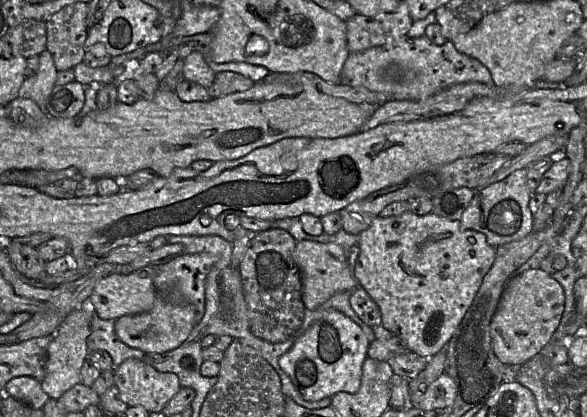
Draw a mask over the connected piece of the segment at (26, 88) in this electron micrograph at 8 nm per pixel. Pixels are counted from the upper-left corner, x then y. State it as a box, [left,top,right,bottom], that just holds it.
[20,49,57,114]

